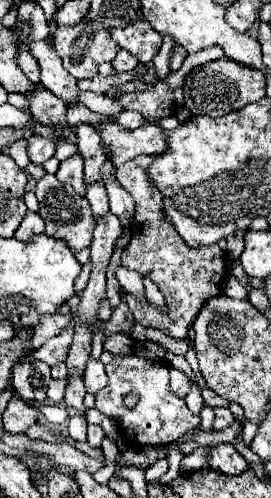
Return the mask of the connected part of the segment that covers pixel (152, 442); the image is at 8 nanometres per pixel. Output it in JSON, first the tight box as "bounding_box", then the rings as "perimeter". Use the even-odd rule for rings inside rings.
{"bounding_box":[96,355,200,448],"perimeter":[[[137,355],[118,356],[112,364],[106,366],[108,386],[96,394],[96,408],[110,416],[112,422],[118,424],[120,434],[128,448],[146,448],[146,446],[166,446],[178,440],[188,428],[196,428],[200,424],[198,416],[192,416],[186,402],[176,398],[168,390],[168,366],[162,360],[148,360]],[[136,392],[138,402],[134,408],[124,404],[124,398]]]}

